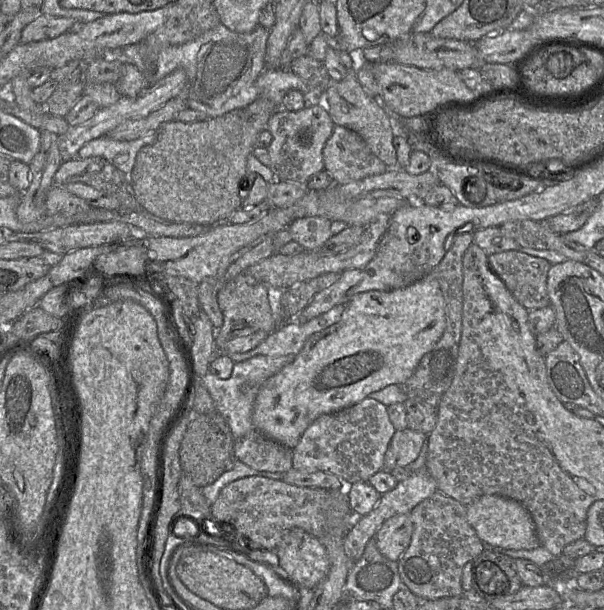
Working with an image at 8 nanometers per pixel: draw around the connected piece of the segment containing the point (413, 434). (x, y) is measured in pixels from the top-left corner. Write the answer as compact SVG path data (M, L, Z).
M410 428L396 431L385 453L382 470L390 473L396 467L408 466L420 454L427 437Z

